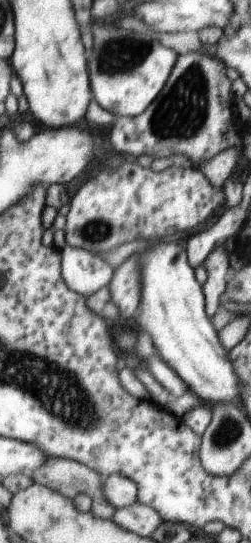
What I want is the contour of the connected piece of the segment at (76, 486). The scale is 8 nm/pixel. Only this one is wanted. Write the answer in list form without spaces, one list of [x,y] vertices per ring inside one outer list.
[[[48,456],[41,467],[32,471],[29,478],[32,484],[57,490],[58,493],[70,499],[78,493],[92,497],[90,512],[98,519],[110,520],[115,511],[106,503],[100,491],[102,477],[74,460]]]

